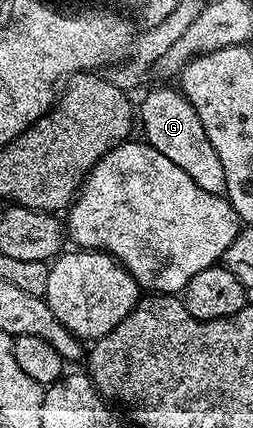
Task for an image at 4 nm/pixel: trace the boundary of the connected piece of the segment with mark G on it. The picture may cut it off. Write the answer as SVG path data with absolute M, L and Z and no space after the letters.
M160 86L144 96L144 101L138 104L138 120L144 123L143 139L158 154L166 154L178 170L183 170L194 178L194 186L202 186L206 194L224 196L226 186L226 170L222 166L222 158L210 146L210 138L206 138L206 130L202 130L202 122L190 102L179 87Z

